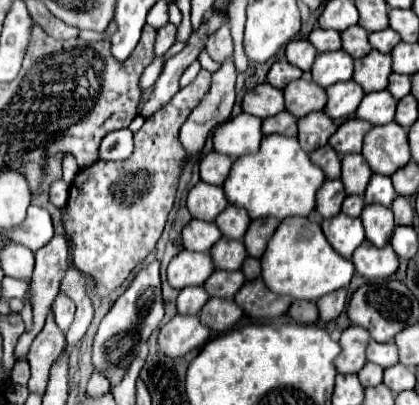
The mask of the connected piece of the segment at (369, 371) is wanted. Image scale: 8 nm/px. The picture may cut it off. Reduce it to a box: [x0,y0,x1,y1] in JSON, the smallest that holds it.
[358,363,382,387]

